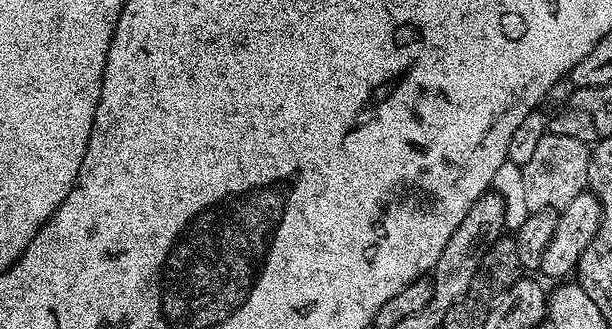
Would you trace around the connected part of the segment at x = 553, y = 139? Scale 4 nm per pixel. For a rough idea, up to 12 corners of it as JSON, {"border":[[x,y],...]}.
{"border":[[546,132],[521,166],[527,207],[563,210],[589,184],[590,146]]}

